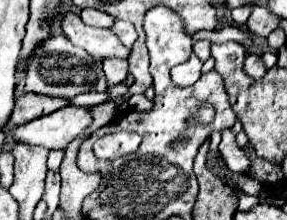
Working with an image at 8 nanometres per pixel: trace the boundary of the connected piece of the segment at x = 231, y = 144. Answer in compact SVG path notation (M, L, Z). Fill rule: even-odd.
M225 130L221 134L221 144L219 144L219 150L225 158L225 164L227 168L231 168L233 172L247 172L251 168L251 160L249 156L235 144L235 134L231 130Z

